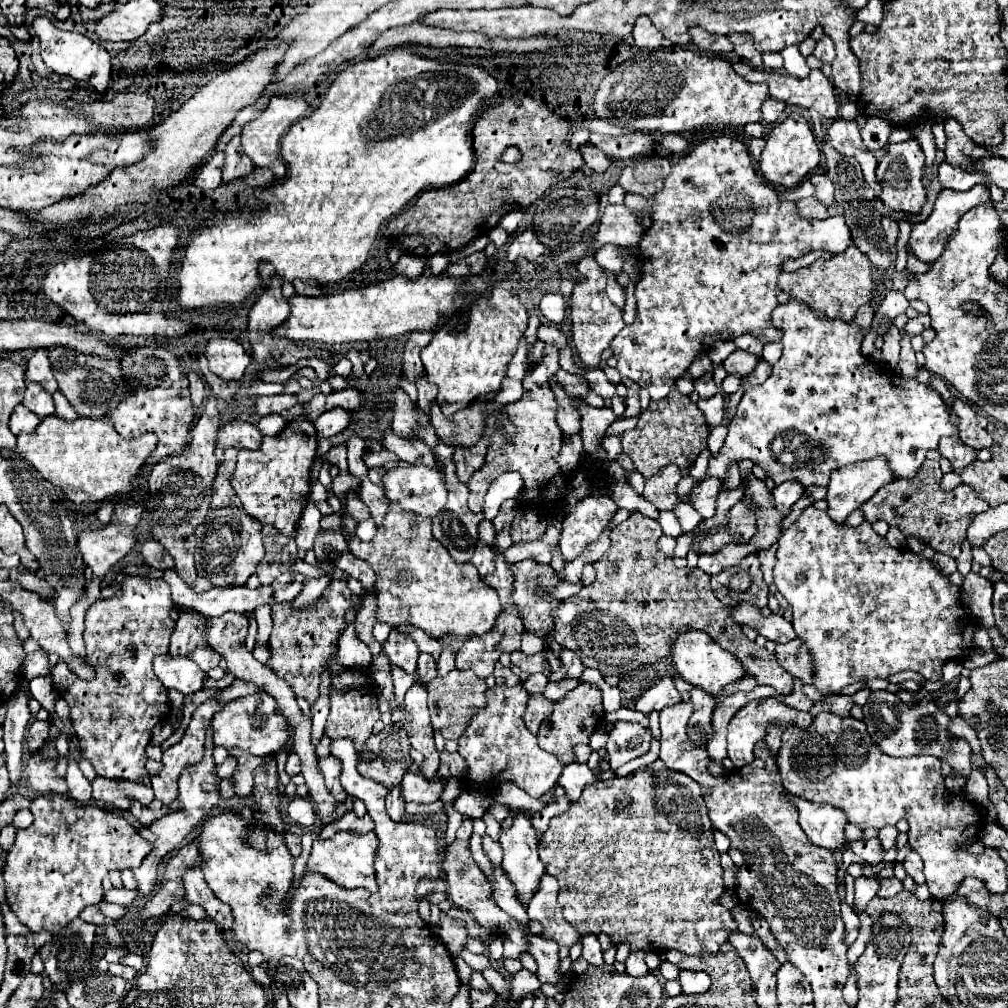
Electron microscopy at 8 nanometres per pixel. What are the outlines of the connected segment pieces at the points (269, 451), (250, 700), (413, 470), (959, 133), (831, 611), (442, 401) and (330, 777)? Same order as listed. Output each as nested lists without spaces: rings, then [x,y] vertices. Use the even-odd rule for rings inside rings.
[[[292,420],[276,436],[264,436],[258,450],[238,450],[238,462],[232,476],[232,488],[244,510],[260,524],[270,524],[282,534],[292,536],[296,522],[308,502],[310,468],[316,460],[318,436],[310,420]]]
[[[256,692],[252,696],[236,698],[226,704],[218,714],[212,718],[212,740],[214,746],[222,746],[226,750],[238,748],[238,750],[248,750],[254,756],[268,756],[278,752],[286,740],[288,740],[288,724],[284,718],[274,714],[274,698],[268,696],[266,692]]]
[[[408,466],[408,468],[392,468],[384,476],[384,490],[390,500],[398,500],[402,510],[416,512],[428,518],[434,518],[446,504],[446,486],[440,478],[440,472],[426,466]]]
[[[954,118],[948,120],[944,130],[946,130],[946,148],[944,148],[944,152],[946,152],[946,160],[952,166],[960,166],[960,168],[964,166],[966,168],[966,160],[970,160],[970,156],[972,156],[972,160],[980,158],[980,156],[990,156],[982,146],[976,146],[964,134],[958,120],[954,120]]]
[[[808,506],[800,518],[794,522],[792,528],[788,528],[780,540],[778,540],[778,552],[776,552],[776,566],[774,566],[774,584],[778,588],[778,592],[788,600],[788,604],[794,610],[794,630],[798,634],[798,638],[808,646],[810,656],[812,656],[812,666],[814,666],[814,678],[812,684],[822,692],[822,696],[830,696],[830,694],[838,694],[844,686],[858,682],[860,678],[872,680],[872,678],[888,678],[896,672],[904,672],[904,670],[914,670],[918,674],[922,674],[926,680],[940,680],[942,678],[942,664],[948,660],[960,660],[966,658],[972,650],[972,634],[976,630],[976,622],[972,618],[968,618],[966,610],[960,604],[960,588],[950,584],[948,576],[940,574],[926,558],[914,554],[908,548],[894,548],[886,542],[886,538],[878,536],[872,530],[870,522],[862,522],[860,526],[852,528],[852,526],[844,526],[844,524],[834,524],[826,512],[816,510],[814,506]]]
[[[494,288],[490,294],[476,298],[466,312],[460,312],[434,332],[432,342],[422,350],[422,364],[430,380],[438,386],[436,400],[446,418],[466,408],[474,398],[500,390],[508,364],[516,354],[518,340],[526,330],[526,322],[528,312],[520,298]],[[460,322],[466,324],[464,330],[456,330]]]
[[[334,756],[320,758],[320,770],[322,770],[324,778],[326,778],[326,786],[328,786],[330,794],[334,796],[334,800],[336,802],[344,802],[348,798],[348,794],[346,794],[346,790],[340,784],[342,762],[338,762],[338,758],[334,758]]]

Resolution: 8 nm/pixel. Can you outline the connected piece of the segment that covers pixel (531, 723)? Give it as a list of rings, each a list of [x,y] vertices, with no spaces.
[[[530,696],[528,700],[528,708],[526,708],[526,714],[524,714],[524,724],[530,732],[538,732],[540,724],[544,718],[550,716],[550,710],[552,710],[554,702],[544,698],[544,696]]]

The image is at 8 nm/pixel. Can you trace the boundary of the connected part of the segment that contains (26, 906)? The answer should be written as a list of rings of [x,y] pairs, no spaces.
[[[44,794],[32,800],[30,812],[34,822],[28,828],[16,830],[16,840],[4,862],[4,884],[10,910],[32,932],[50,930],[52,934],[58,934],[86,906],[98,904],[102,900],[102,878],[108,870],[134,870],[150,852],[150,842],[120,812],[100,808],[98,804],[84,806],[62,794]]]

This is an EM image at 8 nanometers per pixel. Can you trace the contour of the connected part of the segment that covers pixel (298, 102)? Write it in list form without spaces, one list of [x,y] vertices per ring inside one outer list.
[[[272,96],[268,108],[260,114],[260,118],[254,120],[254,122],[248,122],[242,130],[242,148],[252,158],[254,166],[266,166],[278,178],[282,178],[286,174],[286,164],[280,160],[280,154],[278,154],[280,140],[286,134],[286,130],[294,122],[304,118],[308,112],[310,112],[310,104],[304,98],[298,98],[298,96]]]

